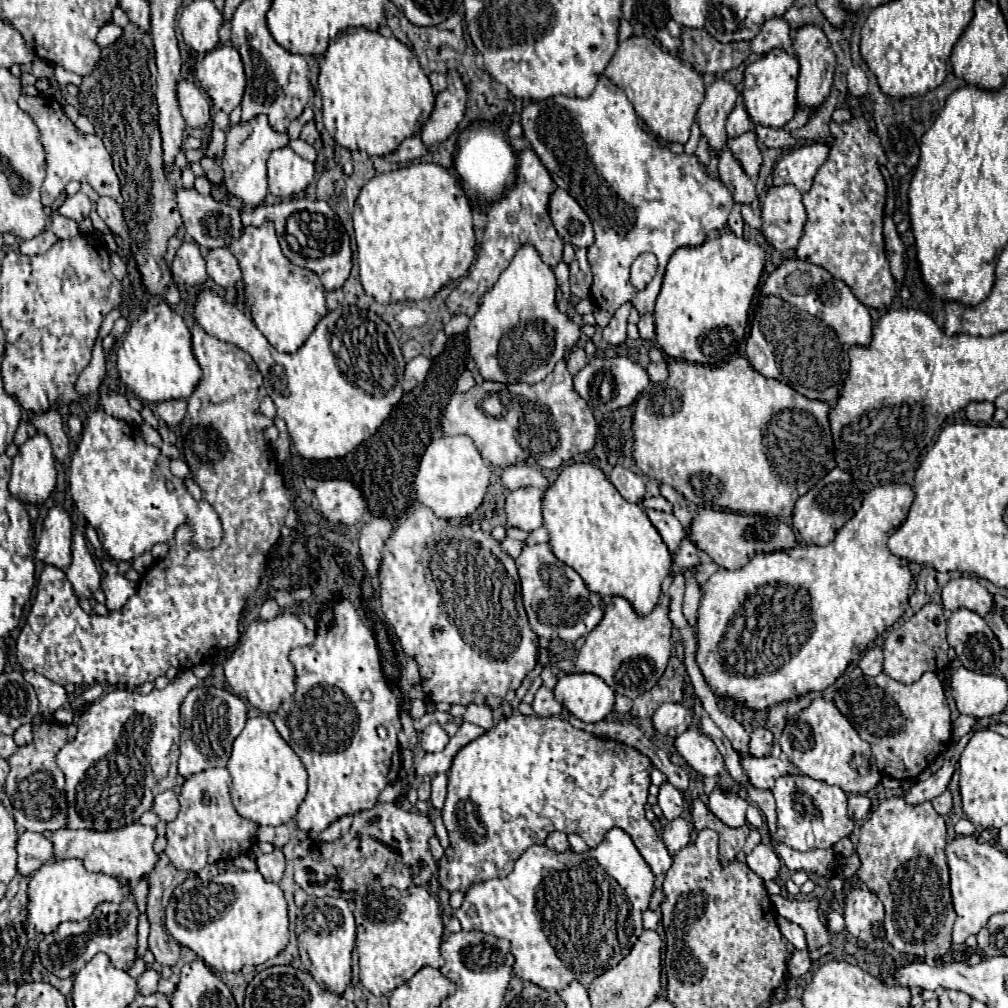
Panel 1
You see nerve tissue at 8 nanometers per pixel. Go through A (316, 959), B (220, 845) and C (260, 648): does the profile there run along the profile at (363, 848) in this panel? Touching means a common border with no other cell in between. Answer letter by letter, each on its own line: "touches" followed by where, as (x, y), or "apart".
A: touches (331, 896)
B: apart
C: apart

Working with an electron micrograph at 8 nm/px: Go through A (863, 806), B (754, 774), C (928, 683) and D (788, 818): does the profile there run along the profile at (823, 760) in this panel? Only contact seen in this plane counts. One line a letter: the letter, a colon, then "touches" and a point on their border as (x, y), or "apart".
A: touches (858, 793)
B: touches (793, 763)
C: touches (859, 735)
D: touches (826, 782)

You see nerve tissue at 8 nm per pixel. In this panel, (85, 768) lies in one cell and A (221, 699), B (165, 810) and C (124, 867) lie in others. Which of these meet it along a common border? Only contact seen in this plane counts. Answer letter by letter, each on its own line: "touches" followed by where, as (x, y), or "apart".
A: touches (180, 730)
B: touches (156, 795)
C: touches (101, 830)

